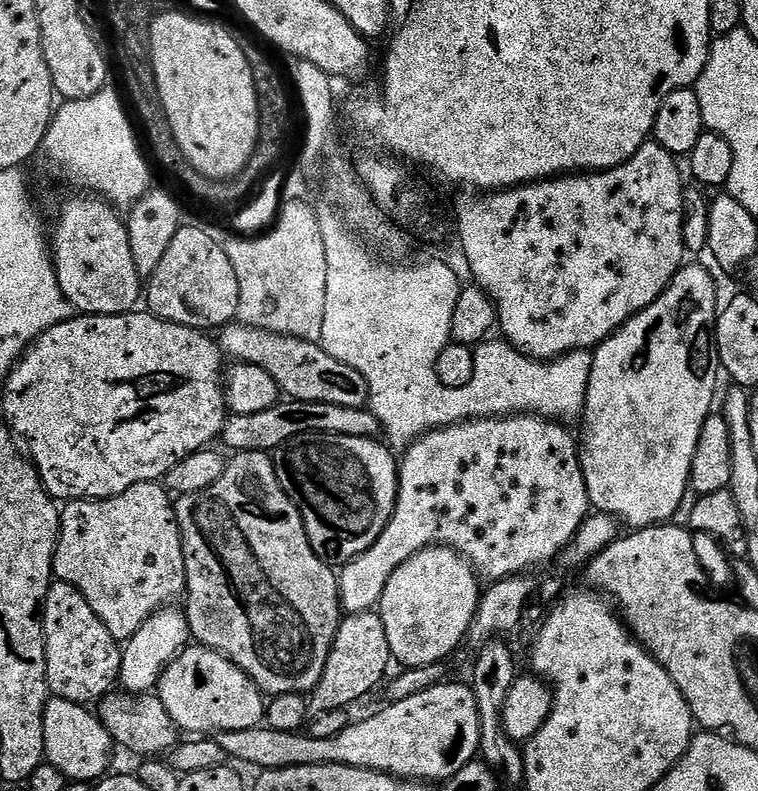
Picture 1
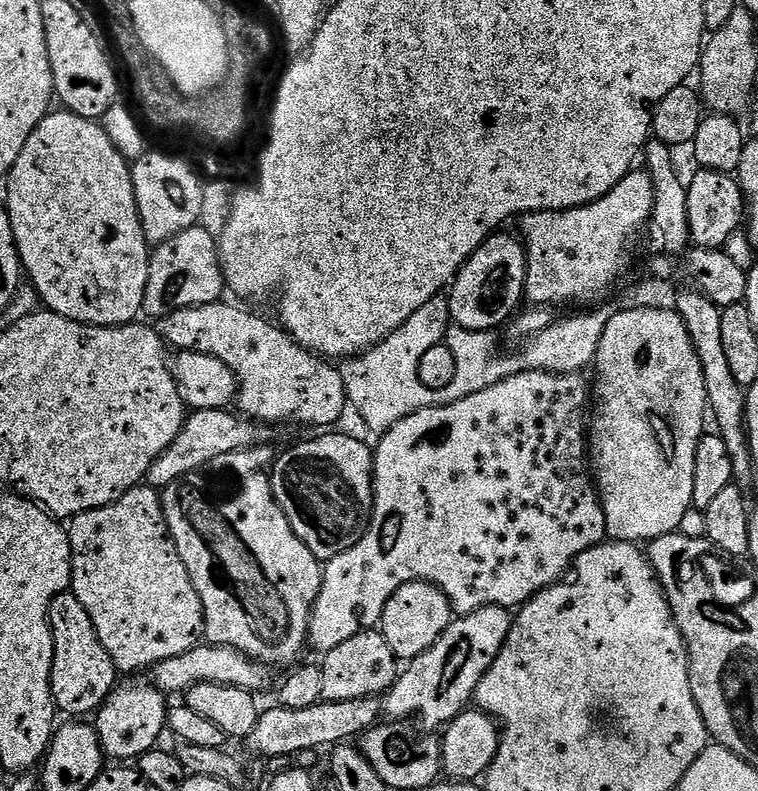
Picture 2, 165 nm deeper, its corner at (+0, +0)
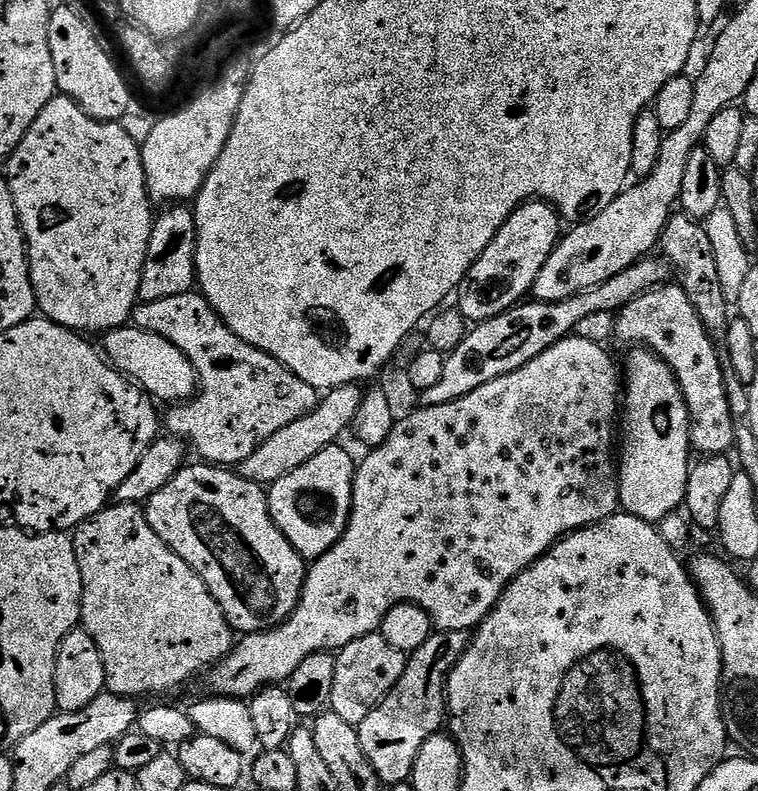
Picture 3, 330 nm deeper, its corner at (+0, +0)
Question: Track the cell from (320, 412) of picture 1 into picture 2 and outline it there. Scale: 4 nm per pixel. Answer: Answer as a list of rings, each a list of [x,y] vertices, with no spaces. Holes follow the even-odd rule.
[[[219,408],[218,410],[195,409],[185,419],[182,430],[163,454],[150,466],[147,483],[157,490],[171,486],[176,480],[199,473],[200,468],[207,469],[222,454],[247,448],[263,448],[271,445],[277,429],[267,422],[252,419],[236,410]]]

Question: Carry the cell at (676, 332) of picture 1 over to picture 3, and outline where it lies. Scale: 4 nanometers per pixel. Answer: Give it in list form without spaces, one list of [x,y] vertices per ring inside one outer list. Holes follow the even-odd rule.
[[[655,354],[644,355],[648,356],[636,356],[628,364],[628,393],[622,396],[622,412],[628,415],[628,421],[622,424],[624,453],[618,456],[618,487],[620,504],[627,515],[660,522],[668,513],[675,513],[685,503],[690,477],[690,417],[688,403],[680,393],[680,383],[676,381],[671,368]]]

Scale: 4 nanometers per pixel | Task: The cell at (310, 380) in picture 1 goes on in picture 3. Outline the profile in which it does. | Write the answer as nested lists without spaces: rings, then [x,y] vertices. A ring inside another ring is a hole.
[[[195,291],[180,294],[174,298],[166,298],[158,302],[140,302],[136,305],[136,311],[132,313],[131,323],[137,328],[145,328],[154,334],[158,334],[162,338],[166,338],[170,342],[174,342],[174,346],[178,346],[178,350],[182,350],[182,354],[186,354],[186,358],[190,358],[190,362],[194,366],[198,377],[199,387],[202,389],[202,396],[204,392],[204,400],[201,398],[193,398],[187,402],[181,402],[175,406],[169,407],[168,424],[166,420],[166,428],[169,428],[171,435],[177,440],[183,440],[190,445],[197,452],[201,461],[214,464],[217,466],[236,466],[239,465],[247,456],[254,454],[254,450],[258,450],[258,446],[262,442],[266,442],[266,438],[270,438],[274,434],[278,434],[278,430],[282,430],[282,426],[290,426],[290,422],[294,422],[298,418],[307,416],[309,412],[314,411],[320,405],[322,399],[321,393],[315,388],[311,388],[302,378],[298,378],[295,372],[291,372],[283,364],[279,364],[276,359],[270,354],[266,354],[262,350],[258,350],[254,346],[250,346],[250,342],[242,342],[242,338],[238,338],[238,334],[234,334],[234,330],[230,330],[222,322],[222,318],[214,309],[209,306],[208,301],[204,299],[203,295],[197,294]]]

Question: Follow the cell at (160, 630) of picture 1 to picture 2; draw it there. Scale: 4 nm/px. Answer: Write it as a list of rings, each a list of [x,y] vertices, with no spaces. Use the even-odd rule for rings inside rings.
[[[128,682],[114,688],[111,695],[97,709],[94,727],[99,734],[100,746],[109,758],[118,758],[126,762],[128,758],[139,756],[157,747],[161,734],[167,727],[168,701],[165,693],[153,683]]]

